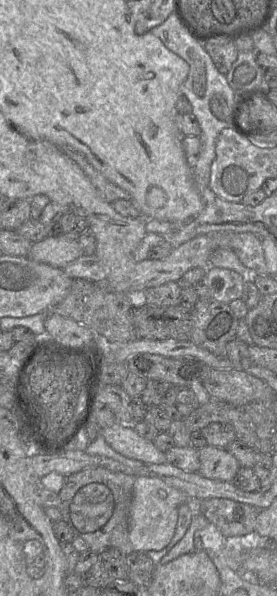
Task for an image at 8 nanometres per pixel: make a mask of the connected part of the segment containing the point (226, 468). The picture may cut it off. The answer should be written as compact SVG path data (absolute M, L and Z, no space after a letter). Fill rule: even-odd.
M206 445L198 450L199 473L209 479L231 482L241 465L226 449Z

